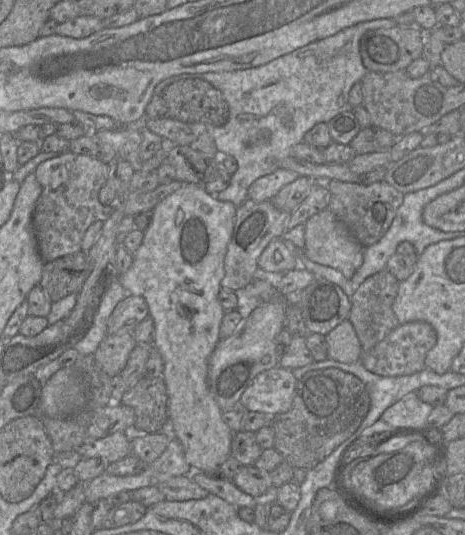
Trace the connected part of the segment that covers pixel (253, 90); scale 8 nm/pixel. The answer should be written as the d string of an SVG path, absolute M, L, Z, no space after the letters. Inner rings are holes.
M387 18L360 22L254 68L230 72L174 75L158 83L154 88L153 95L160 97L167 86L185 79L204 80L221 91L228 104L229 118L222 127L208 126L208 135L213 139L219 156L232 156L236 159L237 170L231 176L230 185L219 192L216 198L220 201L232 202L238 207L248 199L248 190L251 184L258 178L279 169L279 163L291 156L292 148L303 142L304 135L311 128L318 123L328 123L342 112L351 111L349 91L356 82L361 81L368 71L364 67L360 55L360 40L369 30L391 28L394 25L394 19Z

